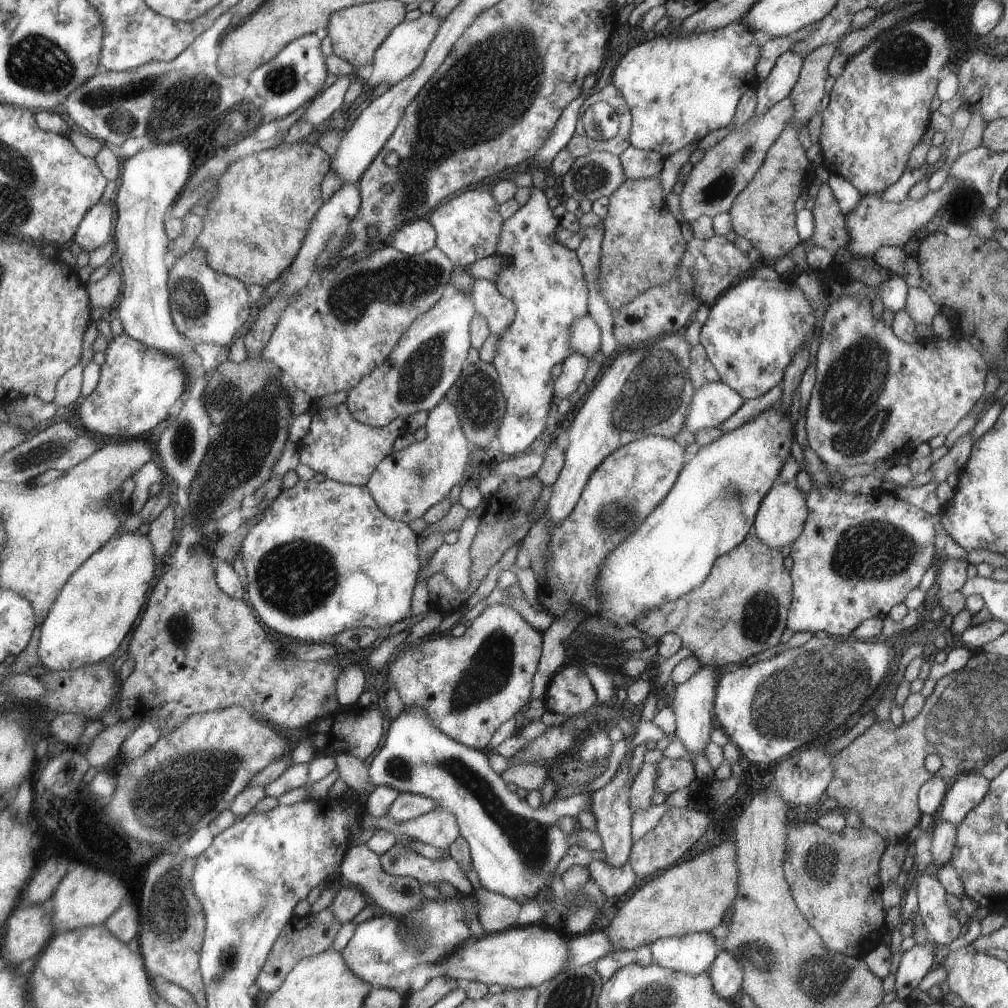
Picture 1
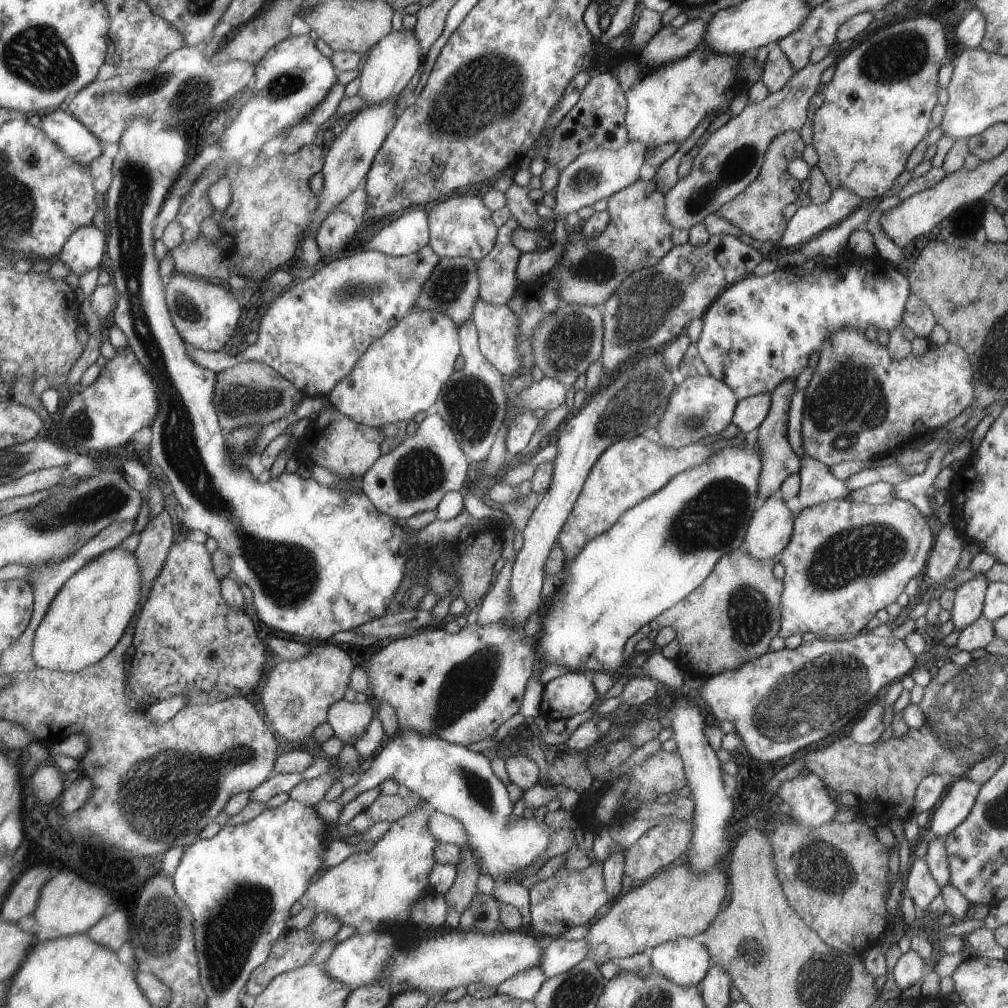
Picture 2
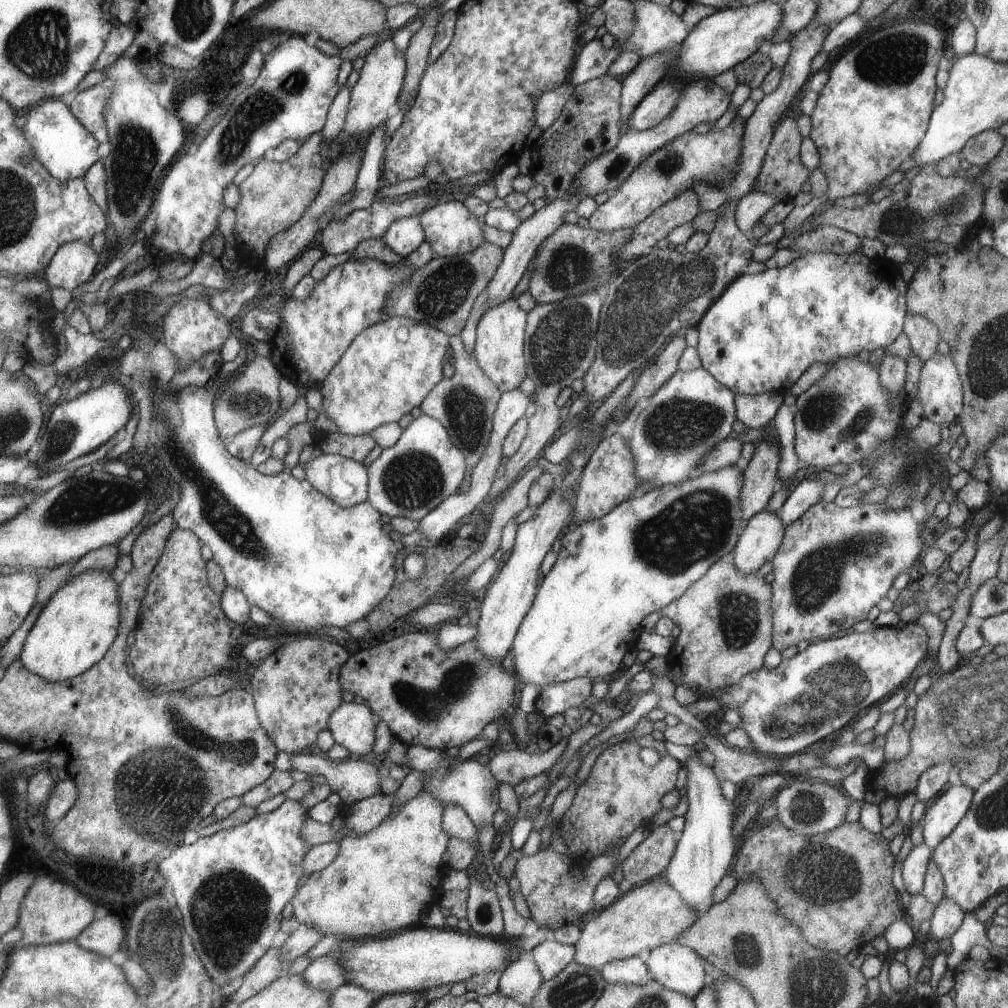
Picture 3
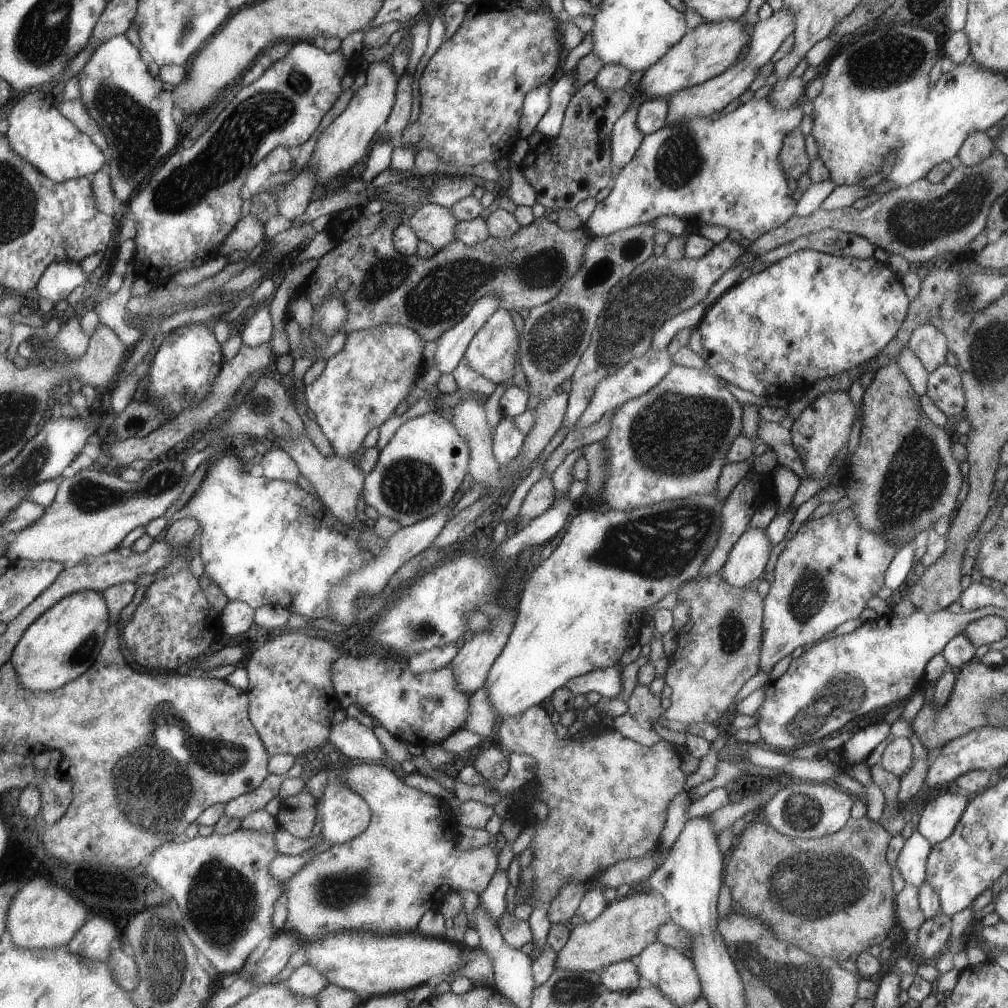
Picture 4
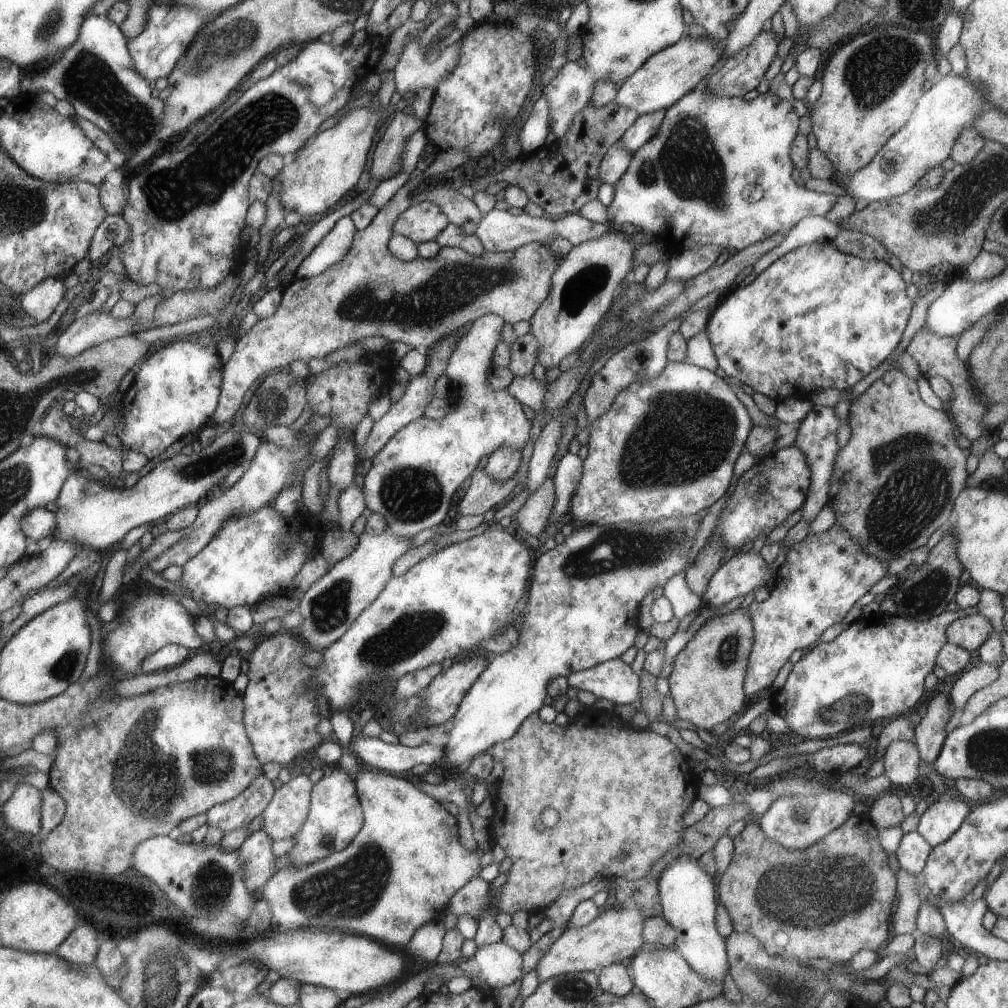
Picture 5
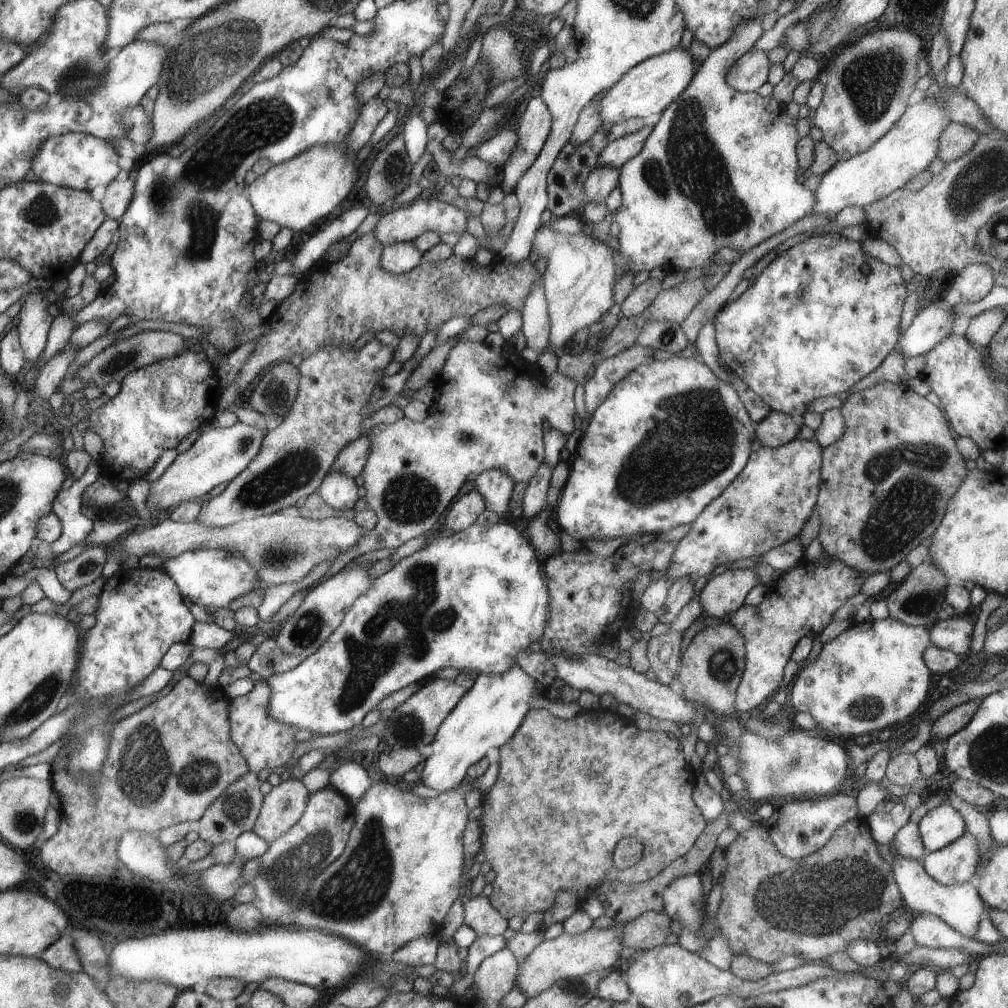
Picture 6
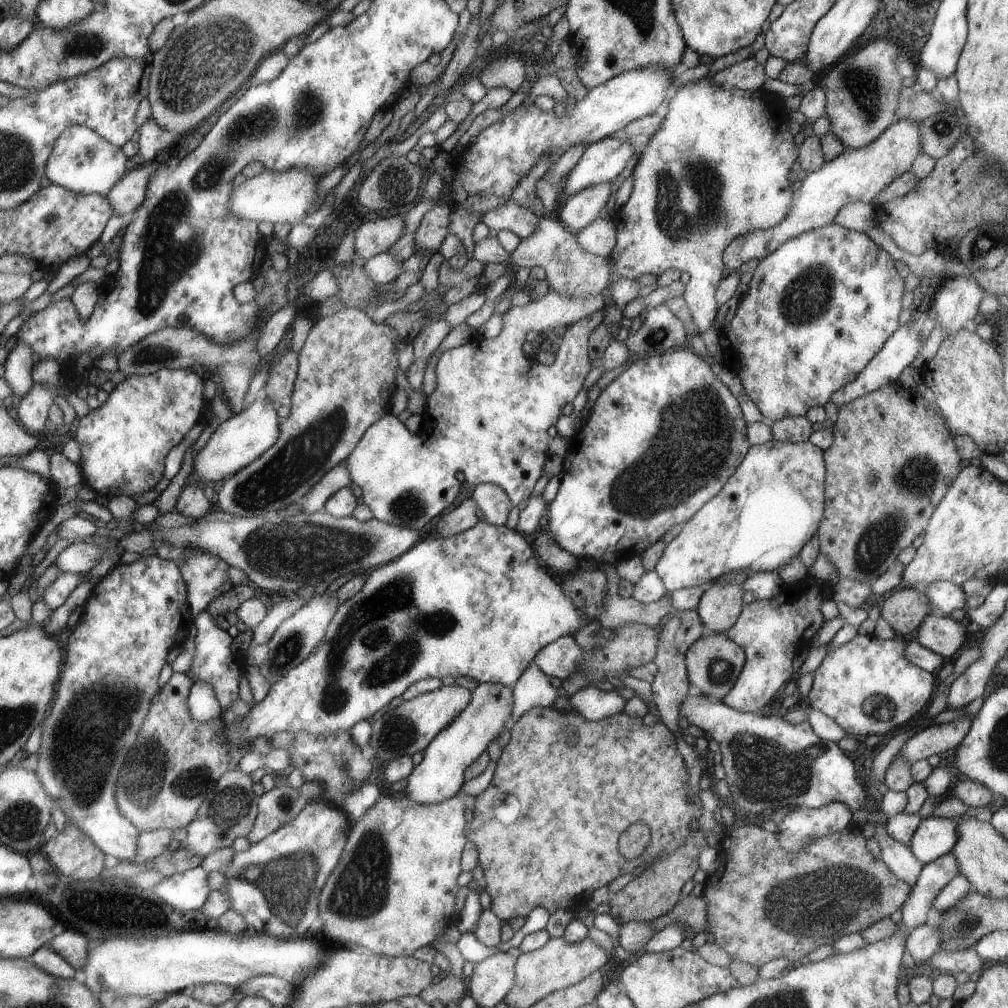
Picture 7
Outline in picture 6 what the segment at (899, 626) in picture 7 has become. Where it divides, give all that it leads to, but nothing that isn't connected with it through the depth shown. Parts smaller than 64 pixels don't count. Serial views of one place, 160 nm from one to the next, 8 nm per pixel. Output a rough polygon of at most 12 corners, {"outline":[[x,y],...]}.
{"outline":[[932,562],[912,568],[887,598],[890,618],[930,628],[949,582]]}

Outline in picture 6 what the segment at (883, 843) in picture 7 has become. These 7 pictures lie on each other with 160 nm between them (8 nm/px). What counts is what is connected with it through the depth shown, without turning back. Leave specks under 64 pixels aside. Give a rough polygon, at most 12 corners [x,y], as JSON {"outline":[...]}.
{"outline":[[920,861],[892,863],[912,915],[974,939],[986,914],[975,881],[946,886]]}

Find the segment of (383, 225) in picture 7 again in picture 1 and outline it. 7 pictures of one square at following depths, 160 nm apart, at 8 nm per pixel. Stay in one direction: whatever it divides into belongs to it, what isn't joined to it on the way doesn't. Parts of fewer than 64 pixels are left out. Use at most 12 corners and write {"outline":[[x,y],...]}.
{"outline":[[472,187],[428,218],[436,247],[468,268],[496,252],[506,222]]}

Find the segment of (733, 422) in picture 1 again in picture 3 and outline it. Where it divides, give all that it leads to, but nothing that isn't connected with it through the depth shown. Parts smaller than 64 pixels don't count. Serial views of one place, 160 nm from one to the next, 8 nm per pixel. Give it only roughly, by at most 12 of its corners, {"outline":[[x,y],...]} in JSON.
{"outline":[[784,392],[736,395],[736,418],[748,428],[765,428]]}

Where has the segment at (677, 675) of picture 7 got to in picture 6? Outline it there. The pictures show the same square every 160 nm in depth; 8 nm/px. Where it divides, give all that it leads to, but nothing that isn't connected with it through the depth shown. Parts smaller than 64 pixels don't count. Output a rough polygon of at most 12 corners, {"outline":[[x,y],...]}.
{"outline":[[683,632],[646,636],[658,682],[676,684]]}

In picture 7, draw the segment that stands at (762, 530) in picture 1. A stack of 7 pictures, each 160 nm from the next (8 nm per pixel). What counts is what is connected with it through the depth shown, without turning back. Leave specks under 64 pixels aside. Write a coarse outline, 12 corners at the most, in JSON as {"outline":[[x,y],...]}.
{"outline":[[712,583],[695,610],[708,633],[740,616],[741,584]]}

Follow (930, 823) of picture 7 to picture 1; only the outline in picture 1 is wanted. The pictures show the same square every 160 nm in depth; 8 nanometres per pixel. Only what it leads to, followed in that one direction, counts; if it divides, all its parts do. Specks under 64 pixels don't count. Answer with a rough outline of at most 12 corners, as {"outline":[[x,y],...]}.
{"outline":[[974,771],[953,780],[936,819],[962,822],[990,783]]}

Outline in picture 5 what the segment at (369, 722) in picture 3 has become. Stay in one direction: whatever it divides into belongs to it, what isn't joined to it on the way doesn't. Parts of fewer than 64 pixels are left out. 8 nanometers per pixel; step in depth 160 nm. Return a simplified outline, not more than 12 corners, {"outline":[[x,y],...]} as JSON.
{"outline":[[360,734],[352,753],[370,769],[400,774],[432,769],[444,746],[386,744]]}

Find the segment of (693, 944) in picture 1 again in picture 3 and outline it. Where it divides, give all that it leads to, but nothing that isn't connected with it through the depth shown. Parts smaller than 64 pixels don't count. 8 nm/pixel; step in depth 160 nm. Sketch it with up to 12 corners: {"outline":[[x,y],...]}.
{"outline":[[674,942],[649,950],[654,980],[694,998],[704,958]]}

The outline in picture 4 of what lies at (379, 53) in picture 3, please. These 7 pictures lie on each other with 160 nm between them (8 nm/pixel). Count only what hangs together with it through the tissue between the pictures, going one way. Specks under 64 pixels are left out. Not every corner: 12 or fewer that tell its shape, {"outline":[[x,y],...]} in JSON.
{"outline":[[369,64],[366,84],[322,130],[306,164],[325,184],[366,156],[394,112],[398,78]]}

